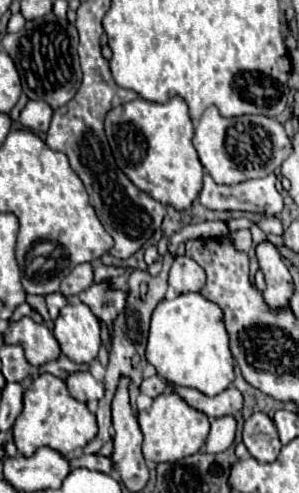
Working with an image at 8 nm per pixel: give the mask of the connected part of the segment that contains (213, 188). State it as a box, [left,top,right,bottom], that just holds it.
[199,175,283,215]

